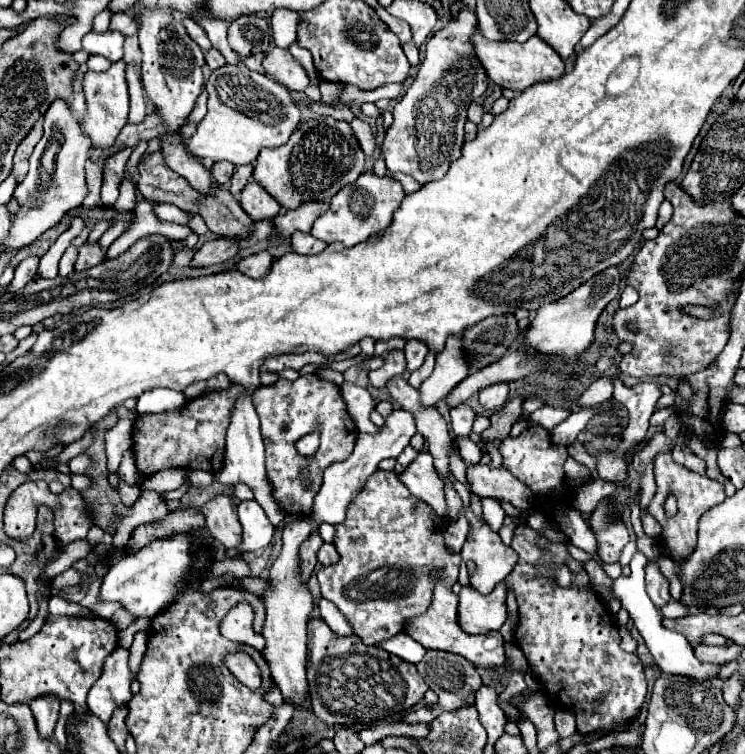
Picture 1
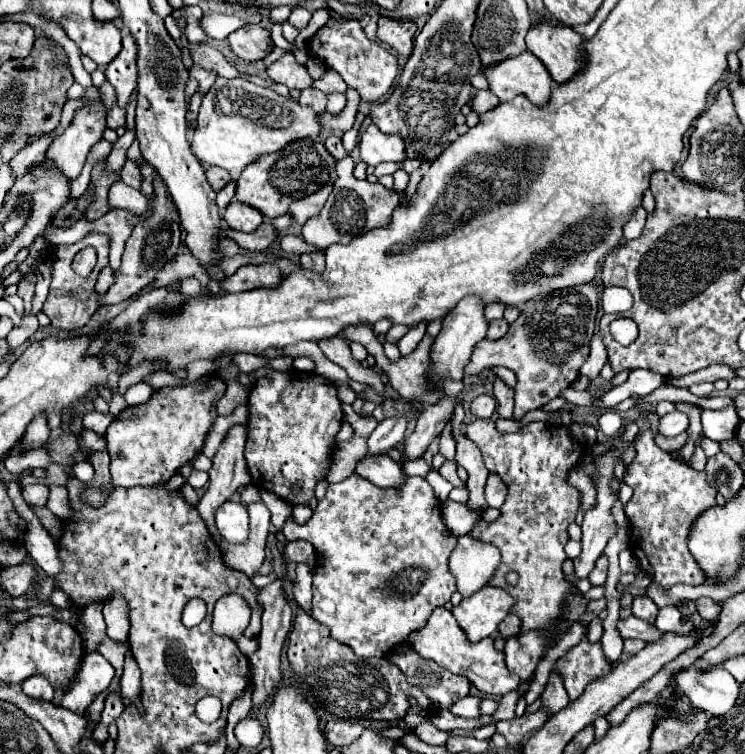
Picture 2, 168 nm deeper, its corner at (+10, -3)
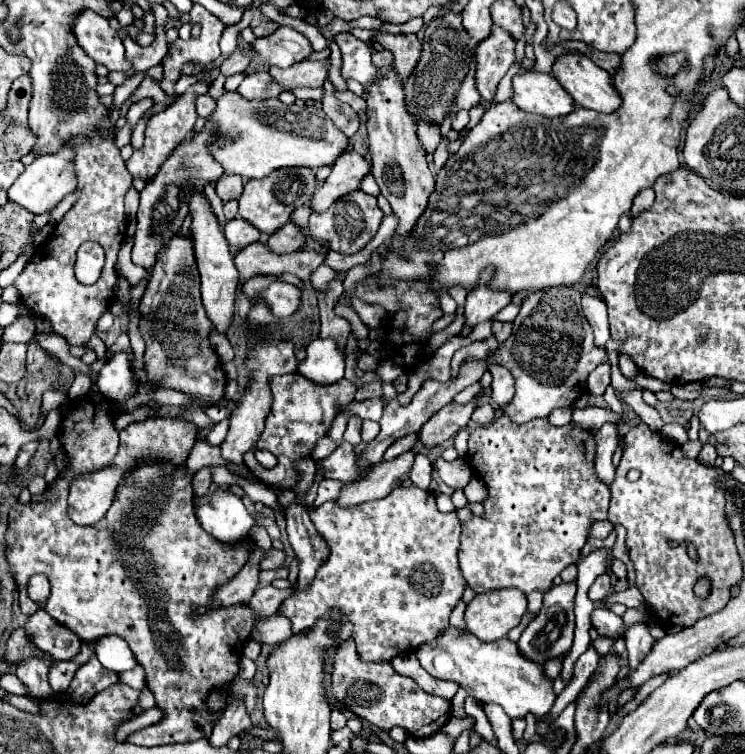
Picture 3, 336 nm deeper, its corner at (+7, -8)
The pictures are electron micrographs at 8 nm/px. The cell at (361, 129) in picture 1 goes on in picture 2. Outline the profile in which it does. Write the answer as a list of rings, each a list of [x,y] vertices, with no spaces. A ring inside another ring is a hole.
[[[329,137],[325,141],[325,149],[335,157],[335,161],[339,161],[339,159],[343,159],[347,155],[347,151],[343,149],[343,143],[341,143],[339,137]]]

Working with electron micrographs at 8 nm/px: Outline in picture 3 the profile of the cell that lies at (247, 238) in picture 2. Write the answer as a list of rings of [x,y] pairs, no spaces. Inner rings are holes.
[[[288,222],[286,226],[282,226],[274,234],[270,234],[270,238],[266,240],[266,246],[276,254],[296,252],[304,246],[304,236],[292,222]]]

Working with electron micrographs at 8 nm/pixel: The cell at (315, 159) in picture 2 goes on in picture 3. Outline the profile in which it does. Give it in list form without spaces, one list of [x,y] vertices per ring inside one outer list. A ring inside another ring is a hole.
[[[298,166],[298,168],[280,168],[272,174],[268,174],[266,178],[250,180],[244,186],[244,192],[238,200],[240,202],[238,214],[244,220],[248,220],[250,224],[254,224],[260,232],[272,234],[290,220],[290,214],[292,214],[294,208],[304,206],[304,204],[310,202],[316,186],[318,186],[318,180],[316,180],[312,168],[302,168],[302,166]]]

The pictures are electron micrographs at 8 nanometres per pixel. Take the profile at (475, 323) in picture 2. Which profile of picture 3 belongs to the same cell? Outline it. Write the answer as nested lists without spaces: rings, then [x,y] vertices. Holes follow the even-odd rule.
[[[486,268],[482,272],[482,280],[472,294],[468,294],[466,306],[464,306],[464,328],[474,328],[478,322],[488,322],[494,318],[506,304],[510,304],[512,296],[508,292],[492,292],[486,284],[492,276],[492,268]]]

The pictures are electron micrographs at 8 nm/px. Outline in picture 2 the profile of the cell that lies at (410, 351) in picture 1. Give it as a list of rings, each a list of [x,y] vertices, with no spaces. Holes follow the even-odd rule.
[[[421,321],[417,327],[409,329],[409,333],[407,333],[399,343],[397,343],[401,355],[409,355],[409,353],[417,347],[417,343],[421,341],[421,337],[425,335],[425,329],[427,329],[427,321]]]

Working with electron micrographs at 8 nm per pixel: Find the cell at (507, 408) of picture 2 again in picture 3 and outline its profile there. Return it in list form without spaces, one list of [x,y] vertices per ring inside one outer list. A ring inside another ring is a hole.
[[[494,366],[490,368],[494,380],[492,380],[492,400],[500,406],[506,408],[510,400],[514,398],[514,378],[504,366]]]

